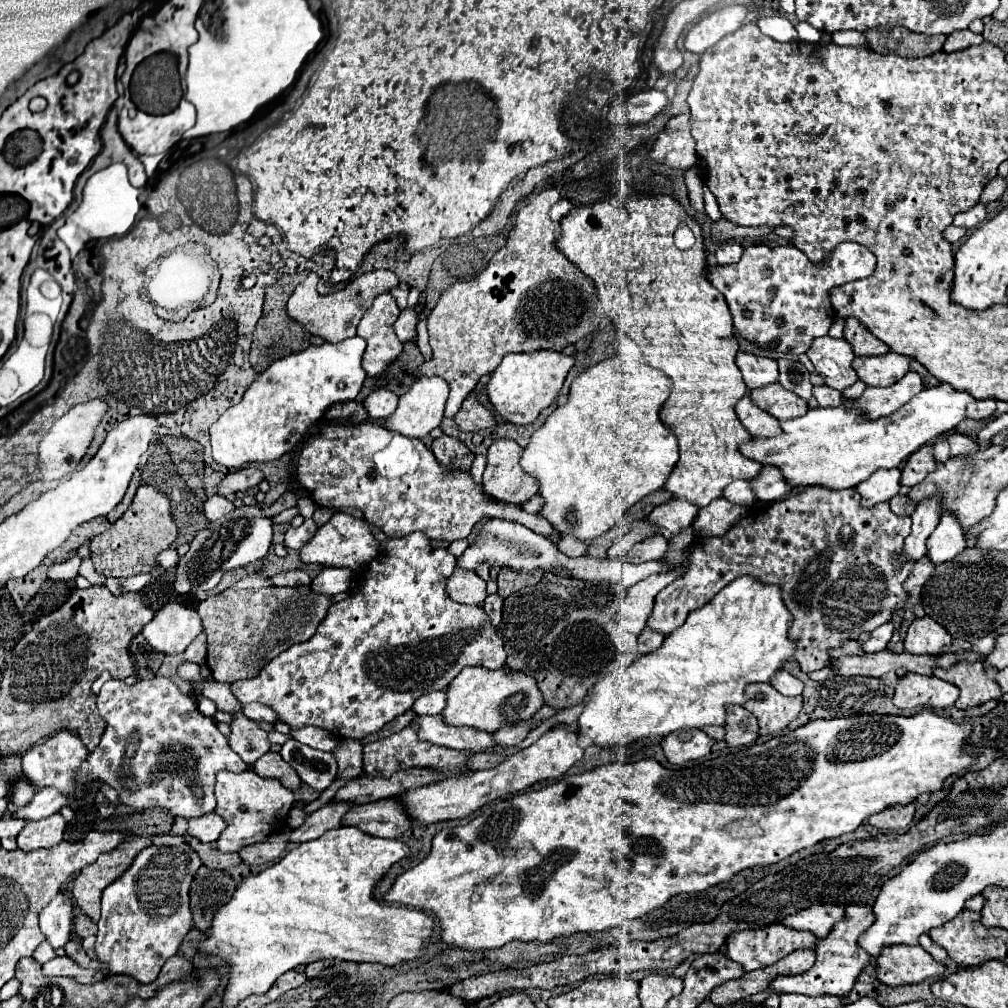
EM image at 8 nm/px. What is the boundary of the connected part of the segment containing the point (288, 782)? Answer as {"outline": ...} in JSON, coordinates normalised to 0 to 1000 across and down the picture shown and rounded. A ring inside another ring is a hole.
{"outline":[[[266,746],[262,748],[254,758],[252,764],[256,770],[264,770],[264,772],[274,772],[278,774],[280,780],[284,780],[286,784],[296,784],[298,782],[298,772],[296,768],[290,764],[290,760],[286,760],[280,750],[276,746]]]}

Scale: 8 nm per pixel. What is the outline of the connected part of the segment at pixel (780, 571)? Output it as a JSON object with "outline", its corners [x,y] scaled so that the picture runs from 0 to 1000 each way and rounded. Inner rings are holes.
{"outline":[[[800,482],[796,488],[766,498],[764,504],[744,508],[732,516],[716,534],[690,536],[687,540],[687,554],[681,569],[651,591],[643,621],[657,625],[657,629],[665,629],[681,615],[683,607],[702,599],[724,575],[736,569],[746,569],[760,579],[776,581],[778,597],[788,609],[788,621],[784,623],[784,629],[792,633],[790,655],[796,667],[804,669],[821,661],[825,655],[825,643],[835,641],[841,635],[851,635],[855,627],[863,629],[867,623],[885,613],[891,599],[897,599],[901,595],[897,577],[905,569],[909,556],[897,556],[891,565],[885,560],[885,554],[895,550],[897,534],[901,530],[903,514],[885,510],[881,498],[857,504],[853,500],[853,490],[848,485],[821,486],[817,482]]]}

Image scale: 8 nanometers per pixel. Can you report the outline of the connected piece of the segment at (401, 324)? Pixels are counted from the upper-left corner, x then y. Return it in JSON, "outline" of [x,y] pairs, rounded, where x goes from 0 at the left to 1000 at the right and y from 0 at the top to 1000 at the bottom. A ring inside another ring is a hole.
{"outline":[[[403,306],[397,310],[397,315],[391,321],[391,327],[393,327],[397,339],[413,337],[413,319],[415,319],[415,312],[411,306]]]}

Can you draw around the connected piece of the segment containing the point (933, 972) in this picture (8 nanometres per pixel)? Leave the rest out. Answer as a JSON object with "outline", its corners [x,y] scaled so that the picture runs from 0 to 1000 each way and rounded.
{"outline":[[[881,938],[871,948],[871,972],[881,978],[909,976],[921,970],[937,970],[940,960],[929,954],[915,938]]]}

